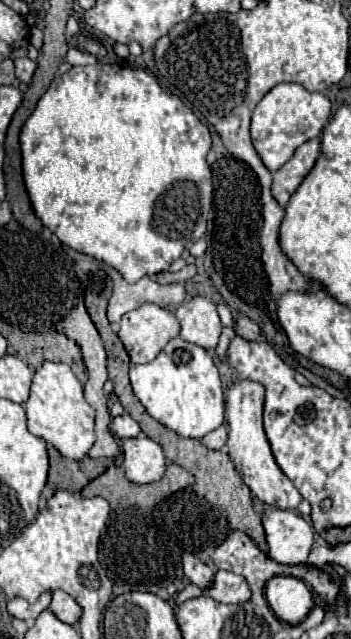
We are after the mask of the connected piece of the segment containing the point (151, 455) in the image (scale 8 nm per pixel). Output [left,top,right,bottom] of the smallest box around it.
[123,435,167,485]

